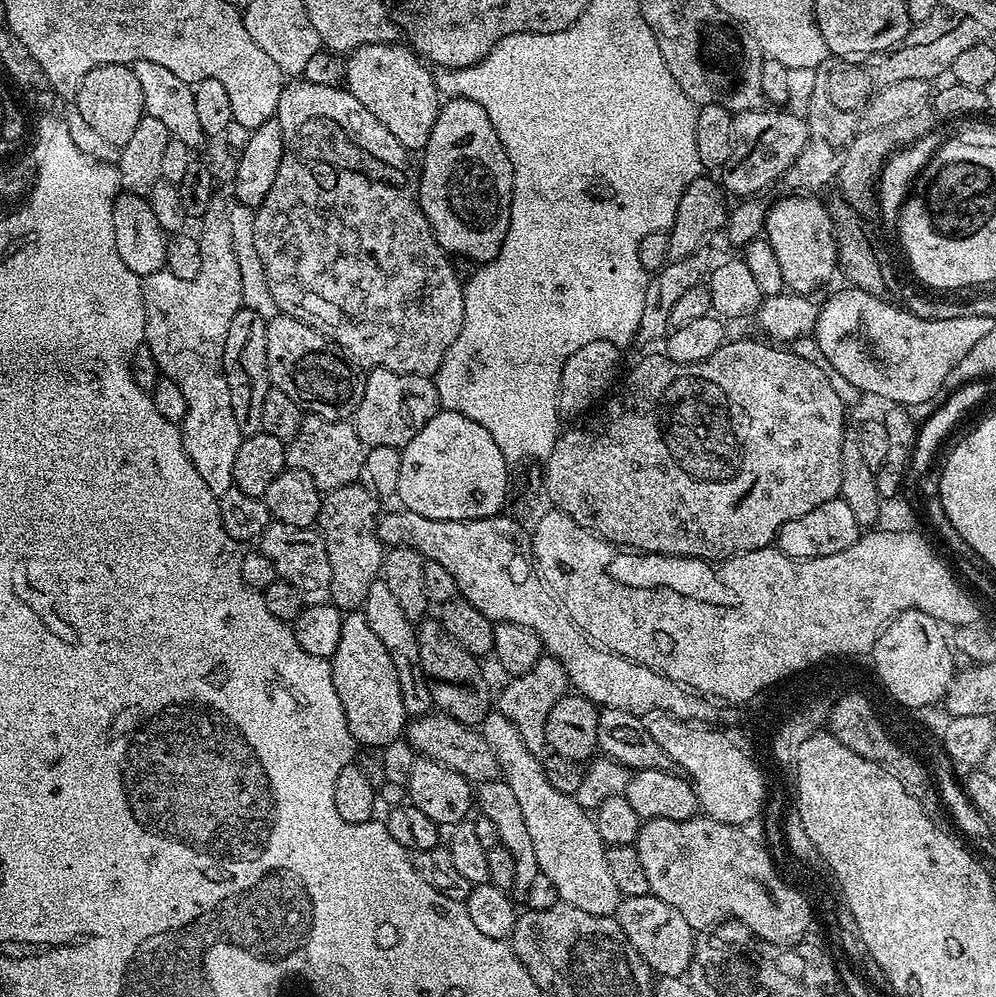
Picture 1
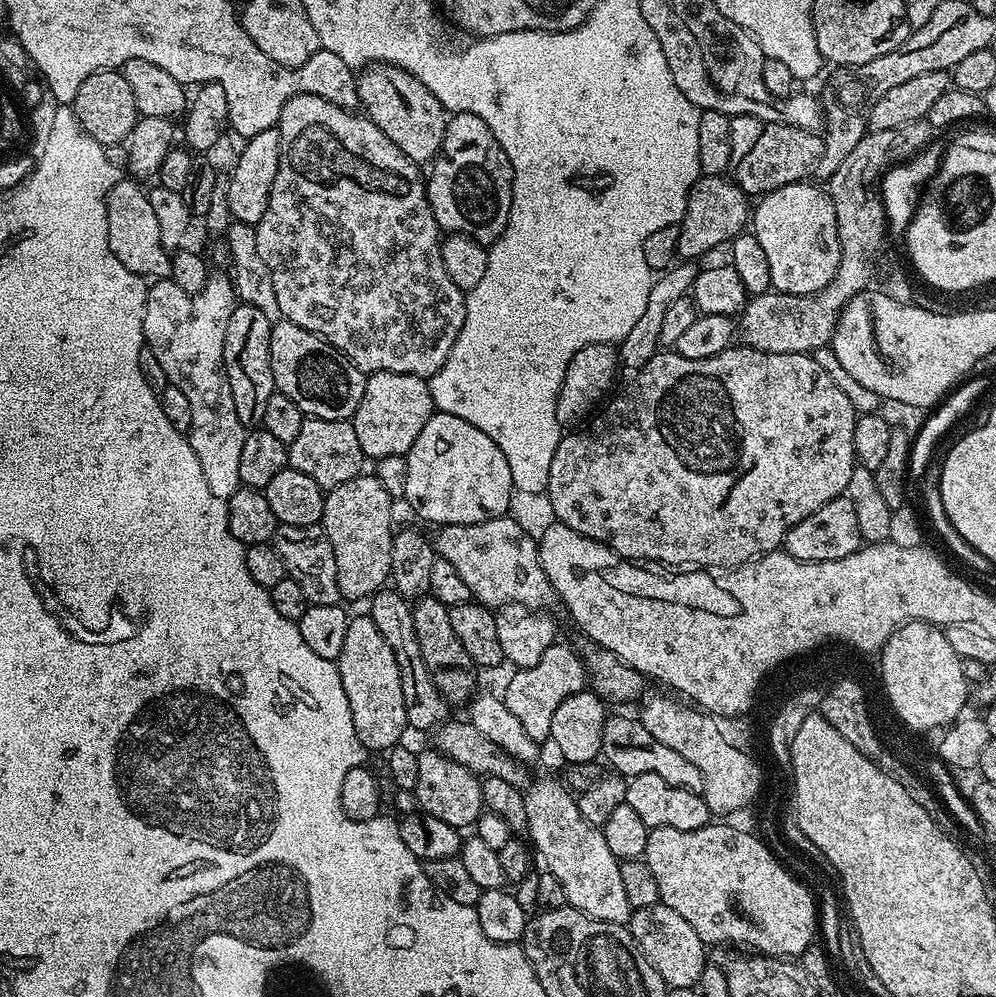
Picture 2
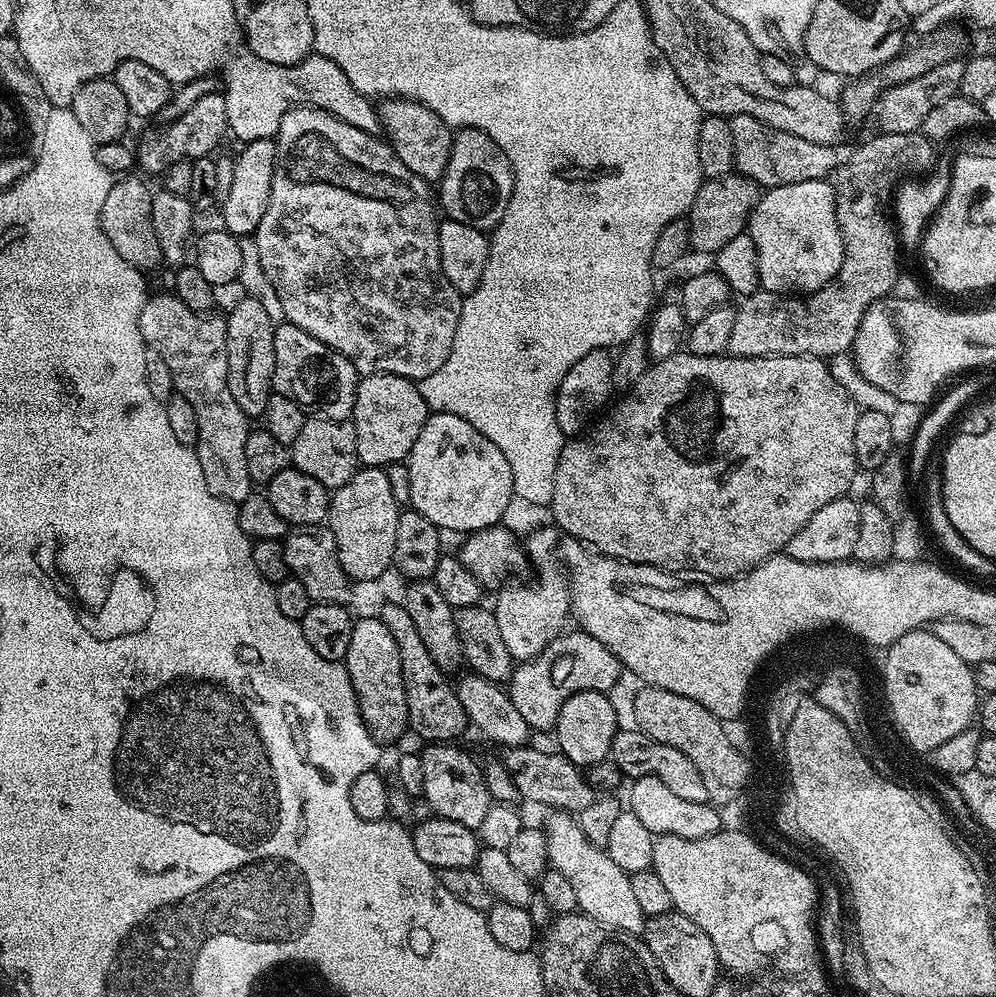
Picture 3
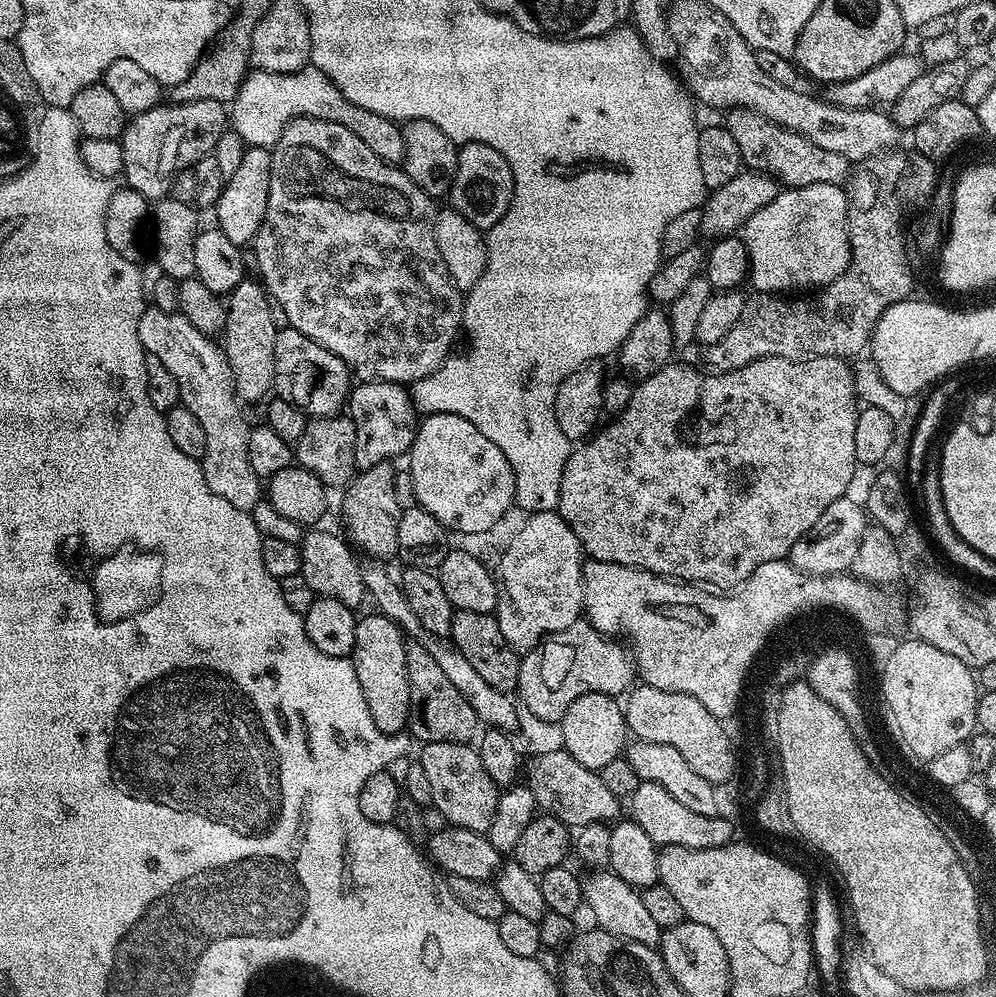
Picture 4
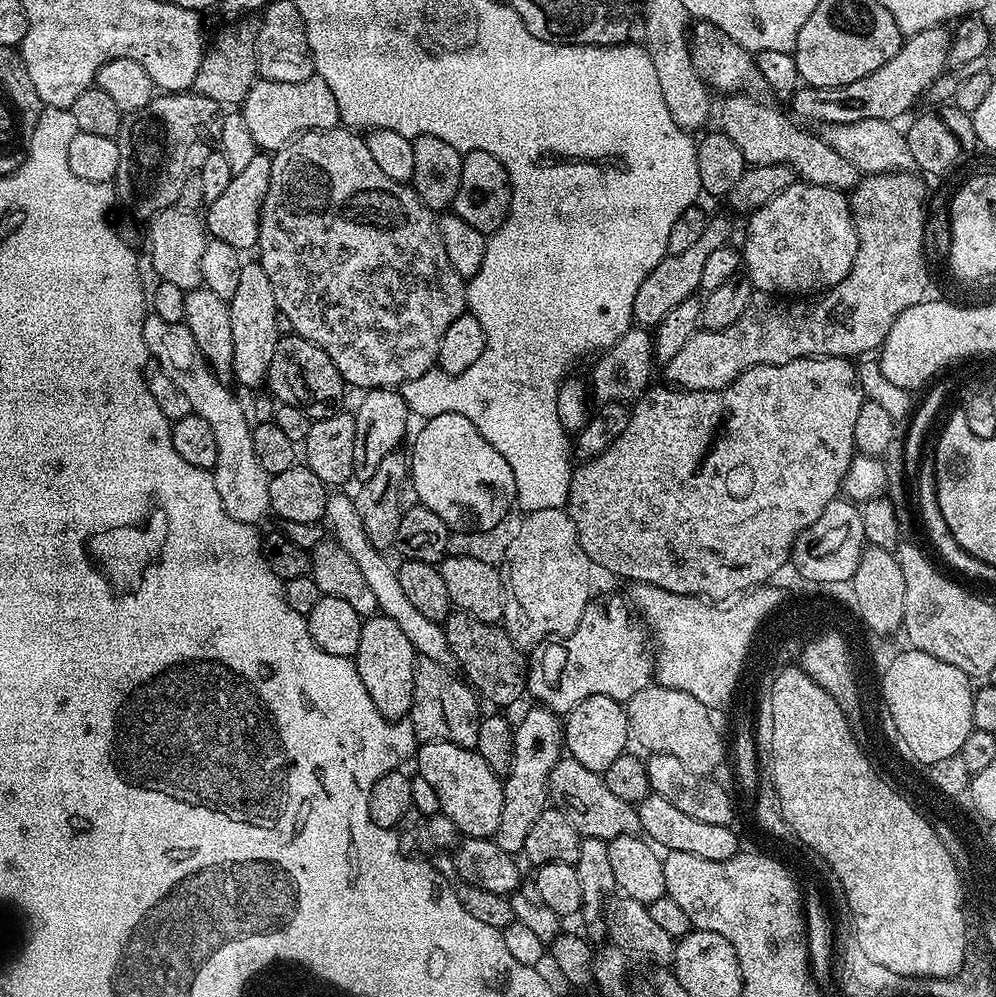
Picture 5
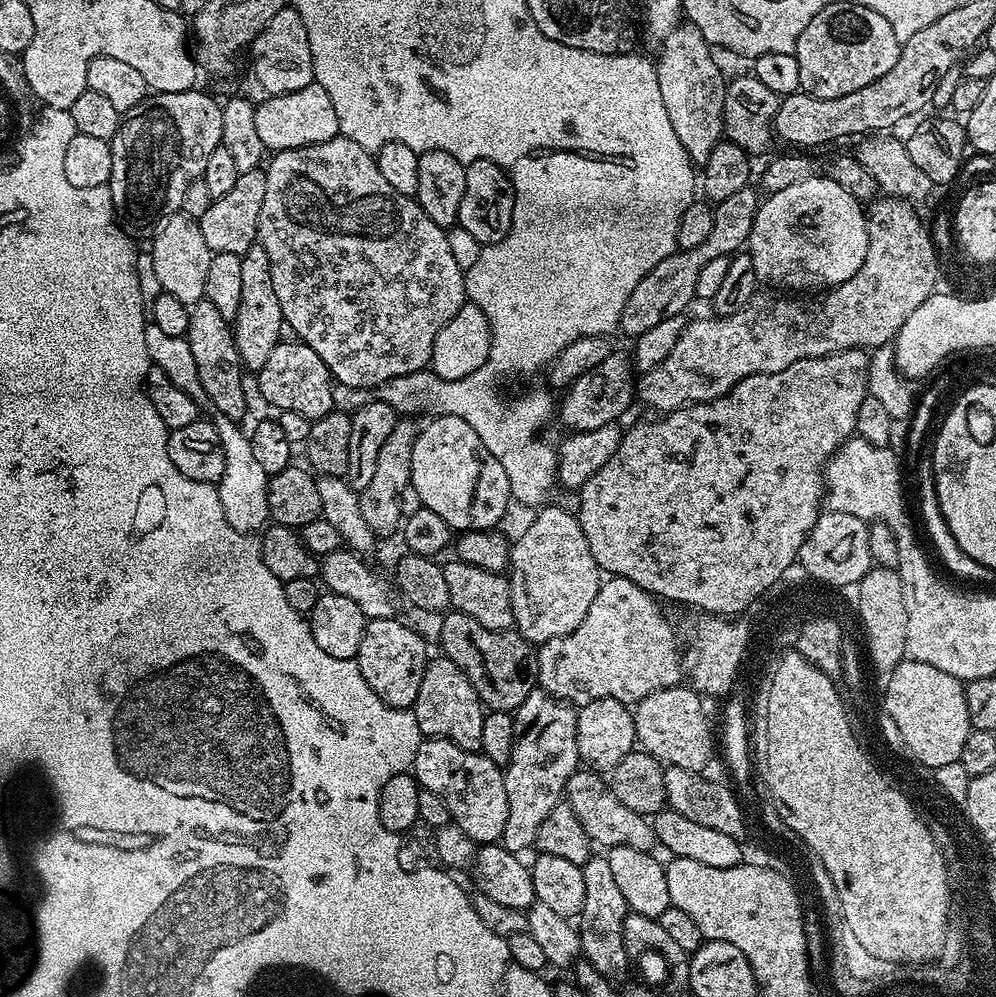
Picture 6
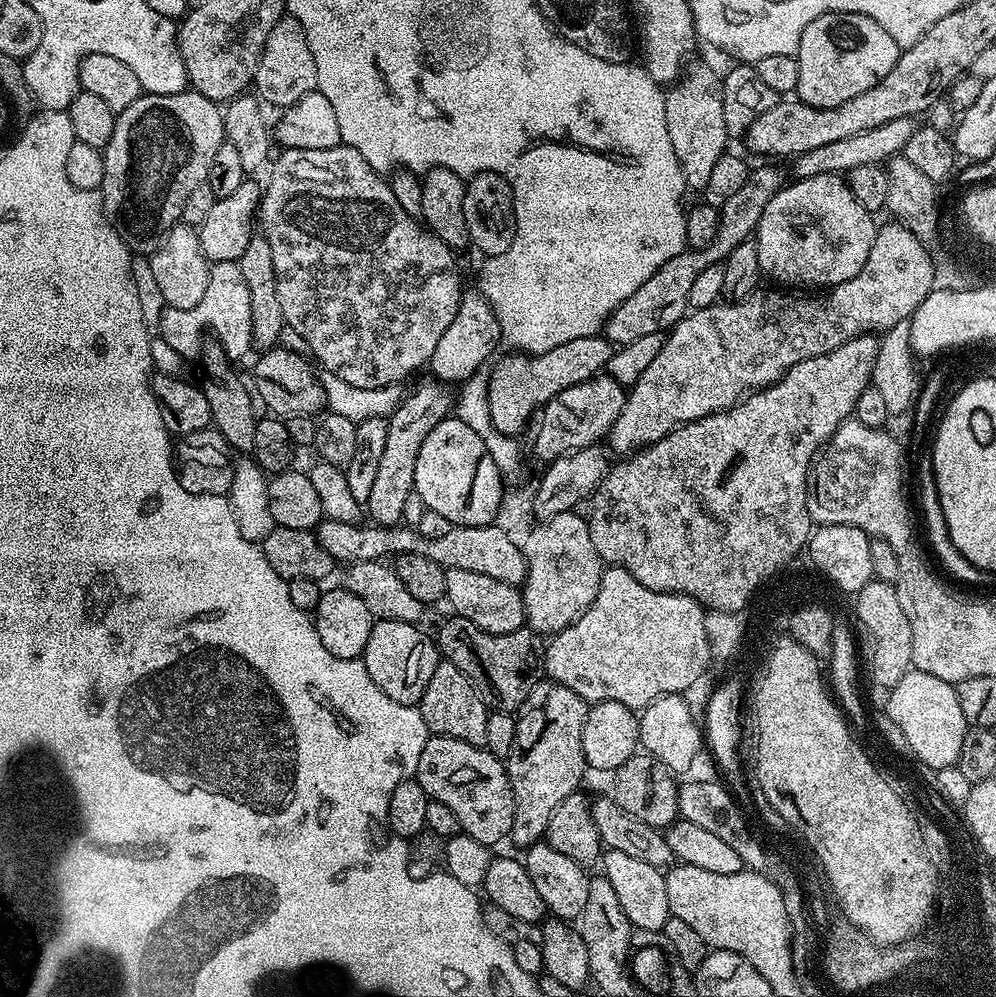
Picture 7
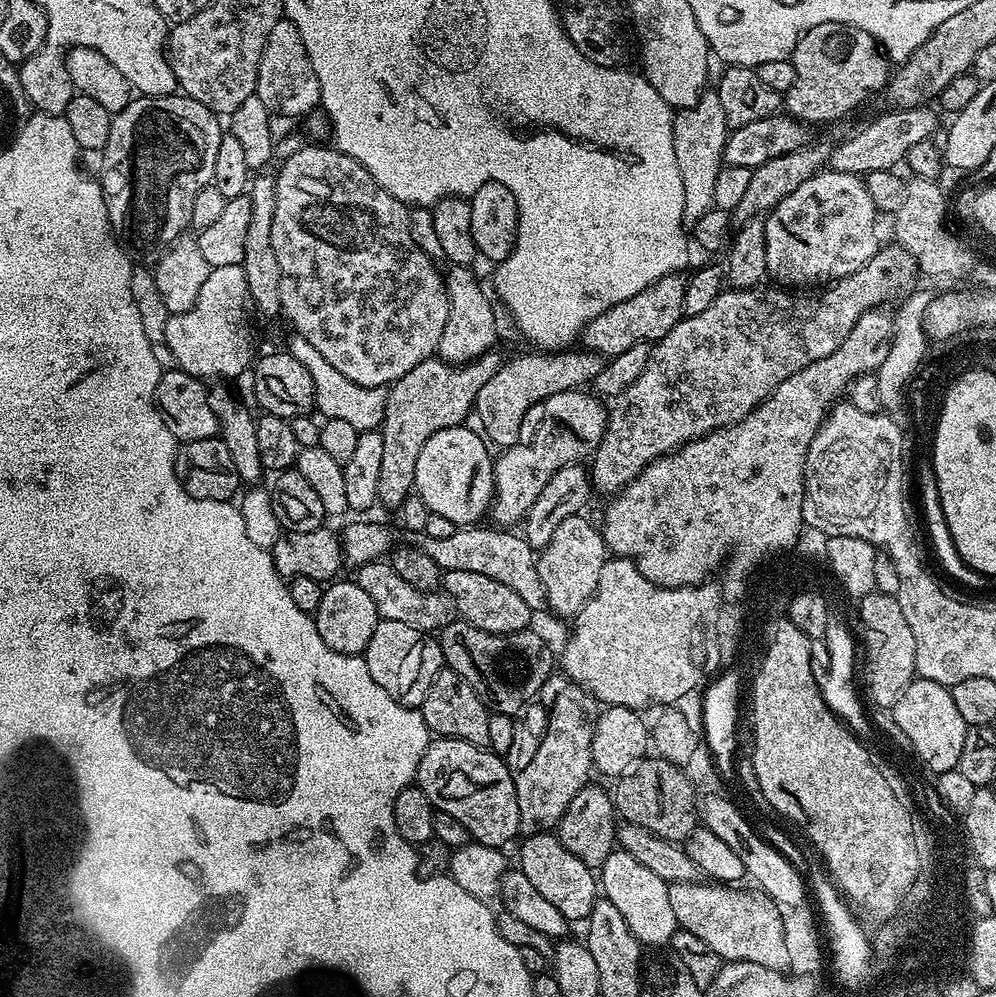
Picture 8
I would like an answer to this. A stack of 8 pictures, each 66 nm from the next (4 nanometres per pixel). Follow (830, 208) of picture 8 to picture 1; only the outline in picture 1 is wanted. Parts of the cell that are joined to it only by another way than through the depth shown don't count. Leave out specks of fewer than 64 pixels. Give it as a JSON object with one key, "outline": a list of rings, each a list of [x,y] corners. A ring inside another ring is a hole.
{"outline":[[[788,194],[785,200],[769,207],[764,222],[768,245],[778,258],[782,270],[784,287],[792,294],[812,294],[823,280],[828,280],[838,268],[836,258],[836,233],[828,209],[816,201],[812,194]]]}

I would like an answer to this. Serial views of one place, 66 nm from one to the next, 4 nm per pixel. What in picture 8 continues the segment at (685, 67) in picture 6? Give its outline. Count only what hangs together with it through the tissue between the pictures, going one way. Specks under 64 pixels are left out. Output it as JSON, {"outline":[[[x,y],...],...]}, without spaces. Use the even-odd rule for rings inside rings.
{"outline":[[[705,91],[694,102],[694,106],[679,109],[672,118],[674,134],[674,156],[678,163],[678,172],[682,179],[683,210],[685,223],[695,222],[706,210],[714,206],[714,185],[723,165],[724,147],[730,129],[726,122],[726,113],[715,91]]]}

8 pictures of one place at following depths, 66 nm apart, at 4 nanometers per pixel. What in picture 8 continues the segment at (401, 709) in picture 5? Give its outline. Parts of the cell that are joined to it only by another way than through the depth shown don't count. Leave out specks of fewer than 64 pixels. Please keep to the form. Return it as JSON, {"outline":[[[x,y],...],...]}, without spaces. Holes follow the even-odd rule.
{"outline":[[[382,620],[374,626],[374,635],[362,653],[370,678],[390,694],[404,708],[419,709],[423,704],[434,678],[445,667],[440,641],[435,635],[406,626],[406,622]]]}

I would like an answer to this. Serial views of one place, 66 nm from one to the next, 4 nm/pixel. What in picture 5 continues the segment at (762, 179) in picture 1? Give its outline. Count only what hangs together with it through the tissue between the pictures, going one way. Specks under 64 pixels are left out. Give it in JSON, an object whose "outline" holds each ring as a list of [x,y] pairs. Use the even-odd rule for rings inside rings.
{"outline":[[[728,94],[723,97],[724,105],[718,108],[719,131],[724,132],[726,138],[731,138],[738,150],[742,150],[745,165],[785,164],[794,169],[803,183],[826,186],[845,194],[851,193],[860,183],[862,173],[854,166],[854,162],[842,158],[838,150],[825,142],[823,135],[816,133],[815,136],[812,133],[815,131],[797,126],[787,111],[779,112],[774,105],[763,104],[756,99],[760,98],[752,94]]]}

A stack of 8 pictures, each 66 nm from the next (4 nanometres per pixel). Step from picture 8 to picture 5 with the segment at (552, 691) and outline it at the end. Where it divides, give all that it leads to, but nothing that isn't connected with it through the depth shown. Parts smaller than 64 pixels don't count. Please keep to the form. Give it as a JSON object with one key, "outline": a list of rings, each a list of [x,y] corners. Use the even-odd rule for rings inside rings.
{"outline":[[[543,706],[532,709],[521,718],[514,728],[514,758],[512,768],[503,777],[504,797],[502,798],[502,818],[494,837],[496,844],[506,850],[506,854],[519,857],[526,846],[526,834],[534,826],[538,814],[549,803],[548,775],[562,758],[564,747],[564,725],[561,717]]]}

